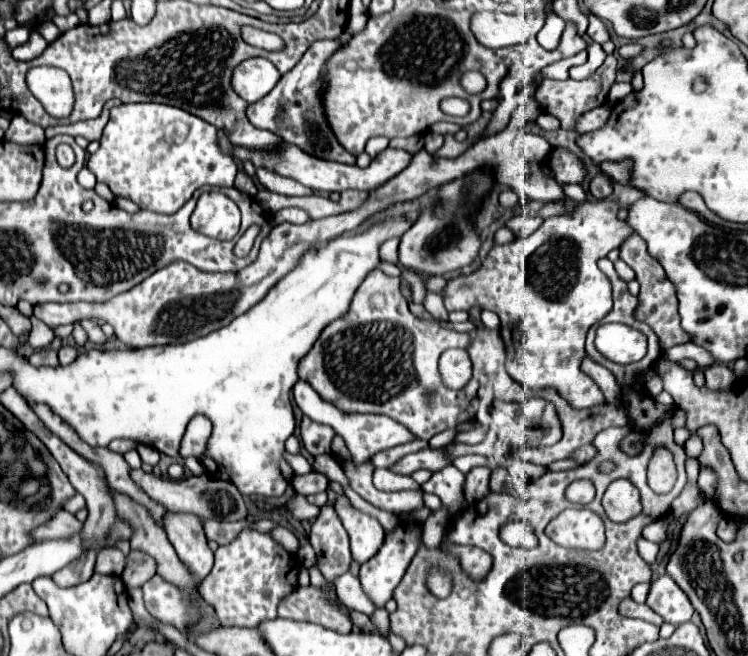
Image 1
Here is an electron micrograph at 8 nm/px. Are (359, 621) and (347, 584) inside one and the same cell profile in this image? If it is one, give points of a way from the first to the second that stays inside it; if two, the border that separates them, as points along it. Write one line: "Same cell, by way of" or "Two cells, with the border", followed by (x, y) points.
Two cells, with the border (344, 607), (357, 610), (358, 612), (367, 614), (370, 617)

